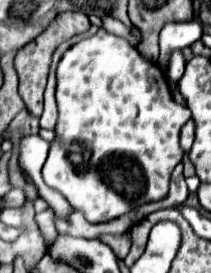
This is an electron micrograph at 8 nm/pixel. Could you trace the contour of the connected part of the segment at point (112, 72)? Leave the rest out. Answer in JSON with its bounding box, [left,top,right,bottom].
[49,29,191,223]

